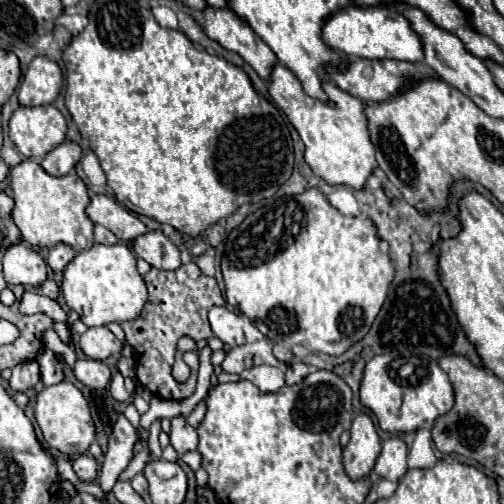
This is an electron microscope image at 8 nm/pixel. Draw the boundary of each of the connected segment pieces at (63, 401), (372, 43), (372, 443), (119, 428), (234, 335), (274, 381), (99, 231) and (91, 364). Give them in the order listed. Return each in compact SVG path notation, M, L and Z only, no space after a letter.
M70 381L56 383L40 391L36 397L36 405L34 405L34 417L42 429L46 443L70 459L84 455L90 443L94 441L94 423L90 417L88 401L80 393L80 389L76 389Z
M350 3L334 13L322 25L322 39L328 47L346 57L364 59L398 59L398 61L422 61L422 43L410 29L408 21L392 7L366 7Z
M356 415L350 429L350 441L342 449L342 463L344 463L346 475L354 481L366 479L374 469L380 449L382 449L382 443L374 429L372 419L368 415Z
M124 413L118 415L110 439L108 439L108 451L106 451L106 461L102 465L102 473L98 479L98 485L102 487L104 493L112 491L112 485L116 483L118 475L126 469L130 459L134 457L132 447L138 441L134 427L130 421L124 417Z
M226 305L212 307L210 313L208 313L208 319L210 319L214 335L226 347L236 347L236 345L244 343L244 331L242 331L244 321L242 321L242 317L236 311L228 309Z
M260 365L260 367L252 367L252 369L242 371L240 377L252 381L264 393L274 393L284 385L284 369L282 367Z
M96 225L96 227L94 227L94 239L96 239L98 243L116 243L116 241L118 241L116 235L114 235L112 231L108 231L106 227L102 227L102 225Z
M76 359L76 365L72 367L76 379L90 389L104 389L110 383L110 369L106 363L96 361L96 359Z

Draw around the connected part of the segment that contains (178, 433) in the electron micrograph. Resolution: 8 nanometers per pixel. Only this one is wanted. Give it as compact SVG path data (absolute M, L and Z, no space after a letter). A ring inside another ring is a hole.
M186 415L172 417L172 431L170 431L170 445L182 457L186 451L194 451L198 445L196 429L186 421Z

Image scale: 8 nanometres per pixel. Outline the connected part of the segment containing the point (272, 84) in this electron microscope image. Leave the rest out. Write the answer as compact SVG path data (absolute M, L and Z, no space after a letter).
M280 63L272 67L268 79L268 93L274 103L286 113L294 129L300 133L306 145L306 163L312 167L312 171L330 185L350 185L352 189L362 189L366 177L376 167L374 145L368 137L368 123L364 121L362 113L364 105L362 101L358 101L350 93L344 93L330 81L324 81L322 87L332 105L308 97L302 91L302 85L294 77L294 73Z

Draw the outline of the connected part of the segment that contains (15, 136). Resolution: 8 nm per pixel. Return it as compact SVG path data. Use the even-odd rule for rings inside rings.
M54 105L18 107L10 117L10 141L24 157L44 157L66 137L66 119Z

